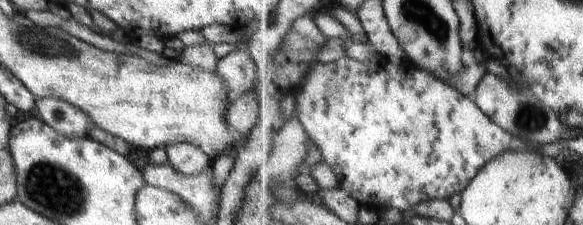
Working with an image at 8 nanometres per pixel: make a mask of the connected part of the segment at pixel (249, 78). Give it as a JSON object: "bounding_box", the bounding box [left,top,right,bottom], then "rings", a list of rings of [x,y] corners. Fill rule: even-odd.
{"bounding_box":[215,48,259,98],"rings":[[[245,48],[232,51],[218,61],[215,73],[224,83],[230,98],[251,93],[259,68]]]}

